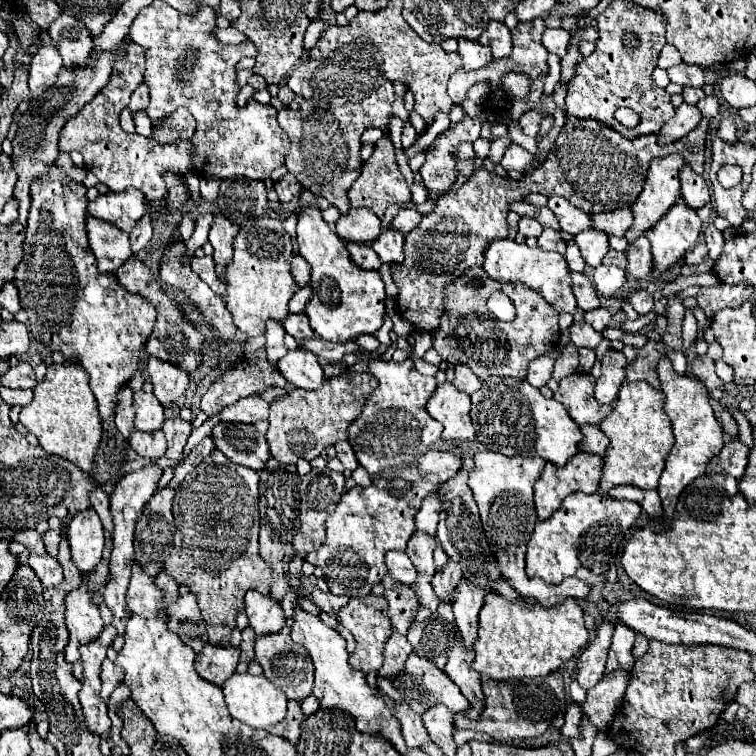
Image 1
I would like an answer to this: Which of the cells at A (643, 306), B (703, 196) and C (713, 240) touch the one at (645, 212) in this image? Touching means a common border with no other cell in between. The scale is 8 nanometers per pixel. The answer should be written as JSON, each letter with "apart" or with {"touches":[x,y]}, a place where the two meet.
{"A":"apart","B":{"touches":[679,180]},"C":"apart"}

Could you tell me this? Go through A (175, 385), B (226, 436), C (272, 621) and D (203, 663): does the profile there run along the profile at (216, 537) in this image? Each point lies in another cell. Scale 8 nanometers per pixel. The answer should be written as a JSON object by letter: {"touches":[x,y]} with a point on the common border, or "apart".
{"A":"apart","B":{"touches":[235,463]},"C":{"touches":[249,590]},"D":{"touches":[218,644]}}

